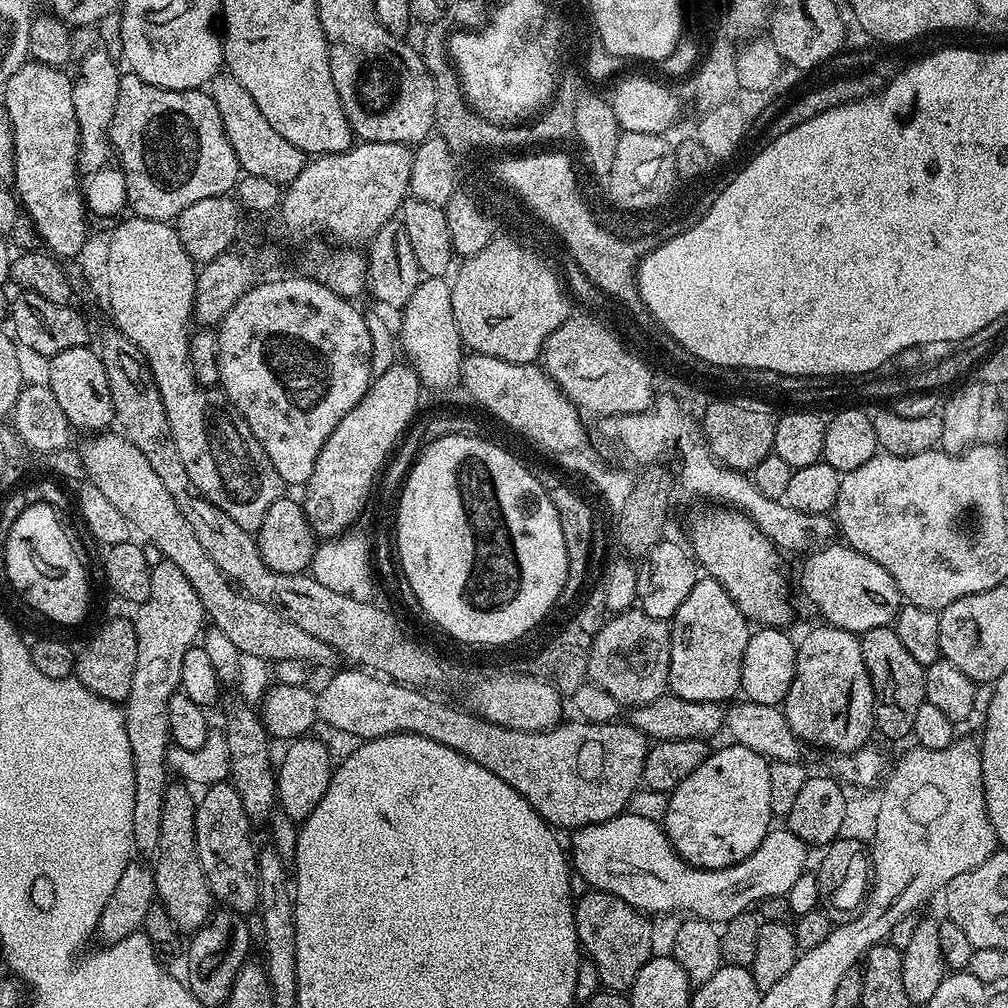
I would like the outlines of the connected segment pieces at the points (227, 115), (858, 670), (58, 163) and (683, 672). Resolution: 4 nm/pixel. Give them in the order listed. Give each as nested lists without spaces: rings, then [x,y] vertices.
[[[227,70],[216,73],[210,85],[210,94],[214,98],[214,106],[218,106],[218,114],[222,114],[222,126],[226,130],[226,138],[238,158],[241,169],[247,174],[257,175],[274,182],[279,186],[287,186],[302,174],[306,163],[306,153],[298,150],[294,142],[286,142],[270,122],[266,122],[262,110],[254,106],[254,98],[246,94],[242,82],[234,78]]]
[[[819,626],[808,632],[796,646],[796,669],[794,682],[790,682],[790,690],[786,694],[782,711],[790,730],[805,745],[813,744],[816,748],[829,748],[832,754],[857,752],[865,747],[874,736],[876,719],[874,718],[874,694],[872,683],[866,670],[866,662],[862,658],[860,636],[855,632],[847,632],[841,628]]]
[[[29,62],[21,66],[10,79],[2,85],[4,101],[2,107],[8,114],[12,125],[13,148],[16,155],[14,191],[23,211],[32,219],[36,232],[45,249],[57,258],[76,256],[88,240],[89,213],[84,207],[84,196],[80,193],[80,131],[78,118],[74,118],[74,98],[72,97],[73,77],[67,71],[51,68],[45,64]]]
[[[697,579],[694,590],[686,594],[686,602],[682,602],[672,616],[670,627],[672,645],[668,687],[671,695],[690,702],[723,705],[731,701],[731,696],[740,692],[742,654],[746,654],[746,642],[750,635],[750,622],[742,610],[738,610],[734,598],[726,594],[717,580]]]

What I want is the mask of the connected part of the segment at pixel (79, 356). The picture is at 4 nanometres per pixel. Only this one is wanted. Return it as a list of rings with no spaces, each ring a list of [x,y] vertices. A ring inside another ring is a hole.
[[[95,347],[62,350],[62,354],[51,357],[47,364],[47,386],[54,390],[54,398],[58,398],[58,406],[62,406],[62,414],[66,414],[73,429],[80,431],[81,428],[84,434],[99,434],[113,427],[114,406],[110,402],[110,386],[106,382],[100,353]]]

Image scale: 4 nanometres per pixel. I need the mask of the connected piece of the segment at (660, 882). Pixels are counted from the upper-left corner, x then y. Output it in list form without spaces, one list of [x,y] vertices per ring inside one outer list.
[[[631,810],[610,818],[605,824],[591,824],[585,828],[575,829],[571,836],[571,867],[578,874],[582,874],[582,878],[586,878],[589,889],[614,894],[622,898],[622,902],[645,914],[684,912],[680,914],[691,914],[697,920],[726,922],[738,914],[749,911],[761,900],[787,894],[790,886],[794,886],[794,882],[798,882],[798,878],[806,870],[804,864],[806,846],[784,826],[773,827],[766,834],[766,838],[762,838],[758,850],[754,850],[750,858],[738,862],[733,868],[693,868],[691,864],[680,859],[680,855],[673,850],[668,835],[657,821],[642,818]]]

